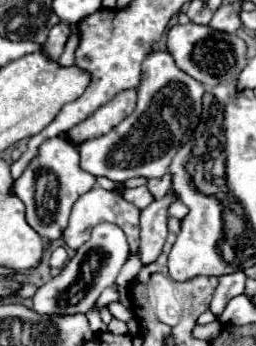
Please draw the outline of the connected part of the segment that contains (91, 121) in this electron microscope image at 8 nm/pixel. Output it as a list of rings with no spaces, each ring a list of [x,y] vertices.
[[[137,89],[119,91],[119,95],[115,95],[115,99],[107,101],[93,115],[89,115],[83,123],[71,127],[71,131],[65,131],[65,137],[73,145],[81,145],[89,139],[105,135],[109,129],[117,127],[127,115],[133,113],[135,101],[137,101]]]

